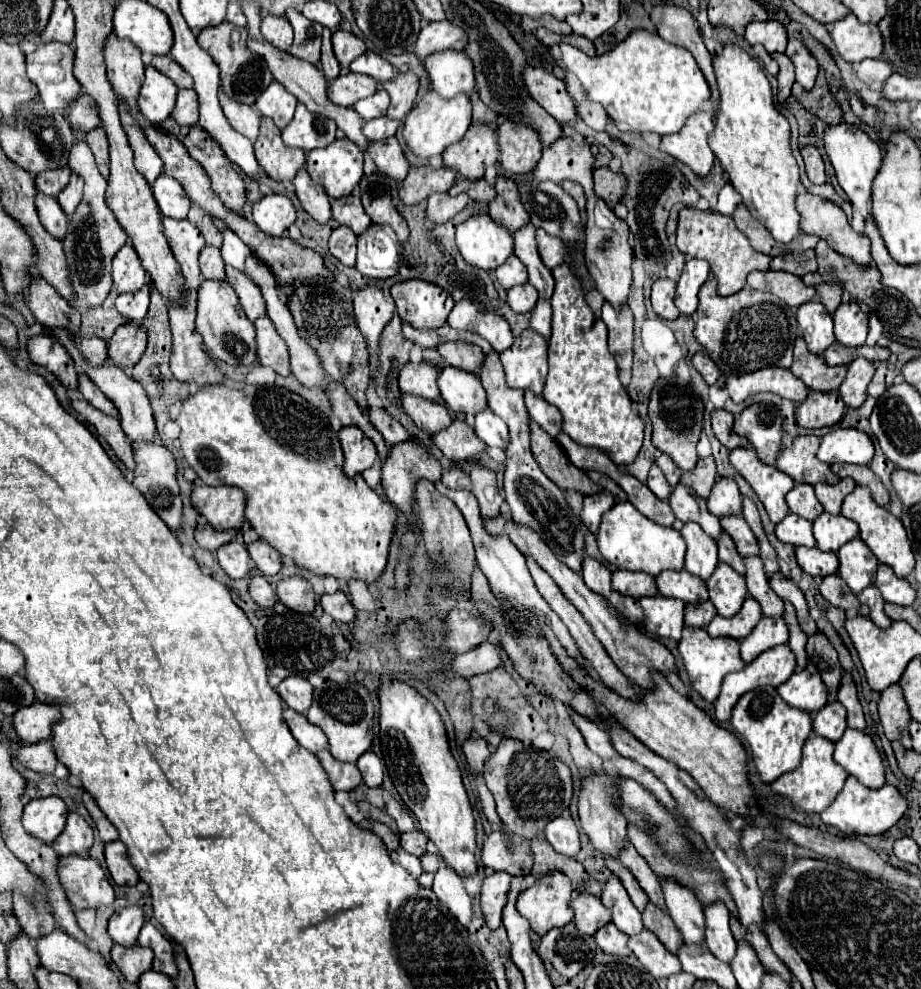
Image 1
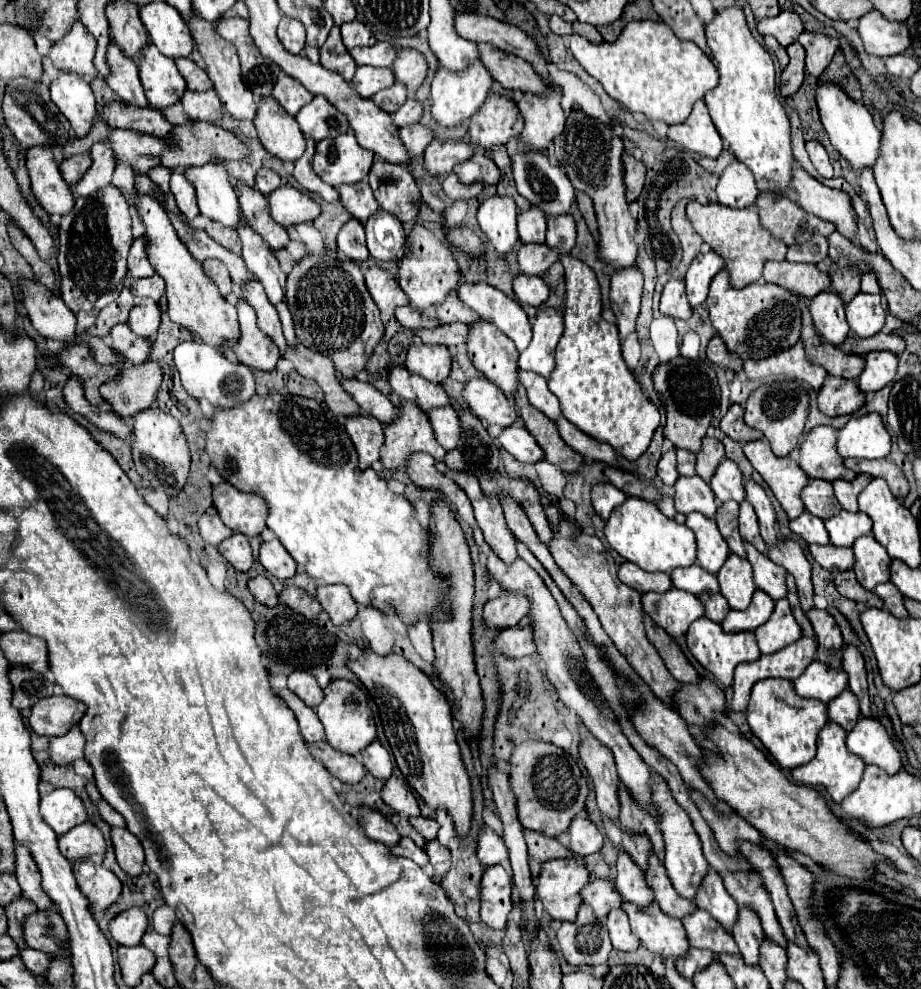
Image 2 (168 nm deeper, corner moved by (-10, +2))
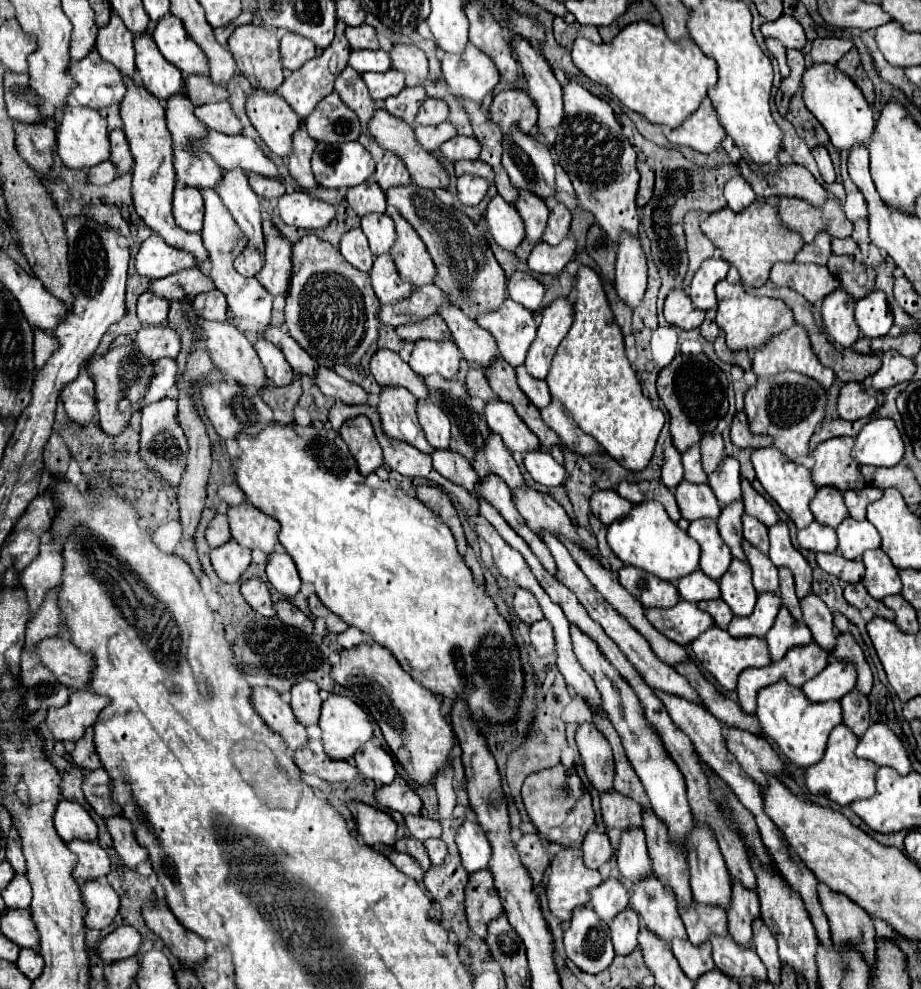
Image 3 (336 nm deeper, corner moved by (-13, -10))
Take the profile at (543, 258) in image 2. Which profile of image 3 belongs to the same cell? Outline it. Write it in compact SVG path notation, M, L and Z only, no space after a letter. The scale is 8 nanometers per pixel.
M566 238L558 246L550 246L546 242L536 244L536 248L528 256L528 266L534 274L560 274L564 266L572 260L574 256L576 242L574 238Z

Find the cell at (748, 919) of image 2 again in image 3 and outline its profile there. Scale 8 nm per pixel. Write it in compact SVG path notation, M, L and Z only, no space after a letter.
M732 880L732 902L728 910L728 928L732 940L738 946L750 948L752 946L752 924L760 918L760 902L756 892L746 890L740 882Z

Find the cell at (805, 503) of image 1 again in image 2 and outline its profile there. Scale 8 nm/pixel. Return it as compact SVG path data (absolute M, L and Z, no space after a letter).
M811 480L803 492L801 492L801 500L805 504L805 508L815 514L817 518L831 518L835 516L837 512L841 512L841 504L839 500L835 498L833 494L833 486L831 482L825 482L825 480Z

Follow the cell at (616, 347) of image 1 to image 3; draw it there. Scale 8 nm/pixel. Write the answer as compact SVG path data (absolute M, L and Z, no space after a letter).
M628 234L620 236L620 248L616 258L616 292L628 308L636 308L646 290L646 256L640 248L640 240Z

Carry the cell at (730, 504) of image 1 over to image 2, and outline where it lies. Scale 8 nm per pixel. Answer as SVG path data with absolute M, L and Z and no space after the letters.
M725 458L715 474L713 480L709 482L711 490L715 492L715 498L719 502L727 502L727 500L737 500L743 502L745 500L745 488L743 488L743 476L741 470L737 468L737 464L729 458Z

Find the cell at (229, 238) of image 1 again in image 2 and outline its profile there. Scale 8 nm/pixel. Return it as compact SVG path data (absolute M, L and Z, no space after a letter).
M205 164L205 166L191 166L183 174L197 192L201 214L229 228L237 228L239 202L229 182L227 170L221 164Z

